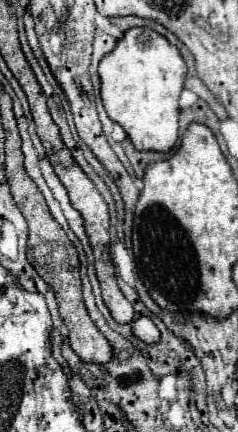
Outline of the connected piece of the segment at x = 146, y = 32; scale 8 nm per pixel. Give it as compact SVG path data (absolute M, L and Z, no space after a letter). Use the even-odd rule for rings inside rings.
M132 27L124 33L122 39L118 39L116 47L102 57L98 73L102 81L102 103L110 119L124 127L134 147L138 151L160 151L160 153L170 151L178 141L178 113L180 113L178 97L180 91L184 89L184 77L186 77L186 61L180 55L180 51L154 29Z

